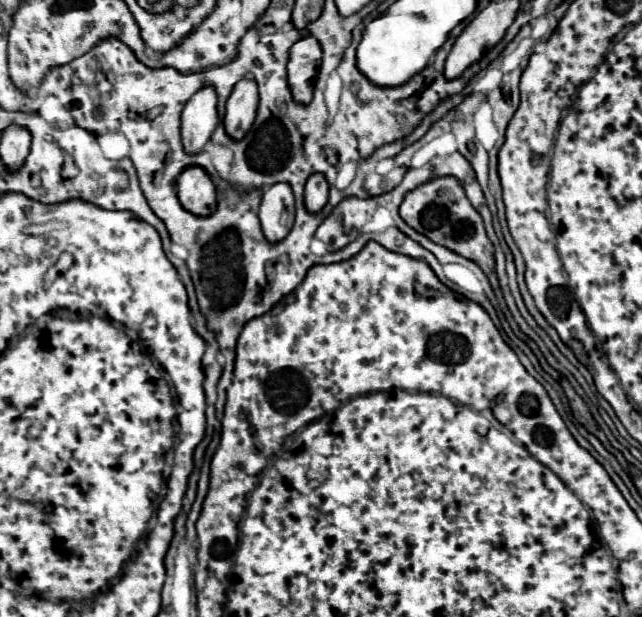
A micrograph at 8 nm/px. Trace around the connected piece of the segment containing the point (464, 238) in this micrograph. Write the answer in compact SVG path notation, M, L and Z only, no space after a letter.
M437 176L425 184L417 186L415 190L407 192L399 206L399 214L411 228L425 234L435 244L441 244L441 246L477 262L479 268L487 274L499 302L505 304L499 282L497 282L497 274L495 274L493 244L485 234L485 226L483 226L479 212L471 206L471 202L467 200L467 196L463 192L463 186L459 184L459 180L455 180L455 176Z

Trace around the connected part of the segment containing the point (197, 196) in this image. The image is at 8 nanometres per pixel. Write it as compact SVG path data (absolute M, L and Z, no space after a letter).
M185 168L177 180L177 196L185 210L209 216L217 206L217 192L211 176L203 168Z

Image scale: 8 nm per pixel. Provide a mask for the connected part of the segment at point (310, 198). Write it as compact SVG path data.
M321 172L309 176L305 184L305 206L309 212L319 212L327 204L329 196L329 182Z

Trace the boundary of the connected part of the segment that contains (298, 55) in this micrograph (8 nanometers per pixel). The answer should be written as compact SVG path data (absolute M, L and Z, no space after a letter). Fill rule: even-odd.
M303 36L289 50L289 88L297 102L311 102L313 86L317 80L317 68L321 60L321 46L315 36Z

